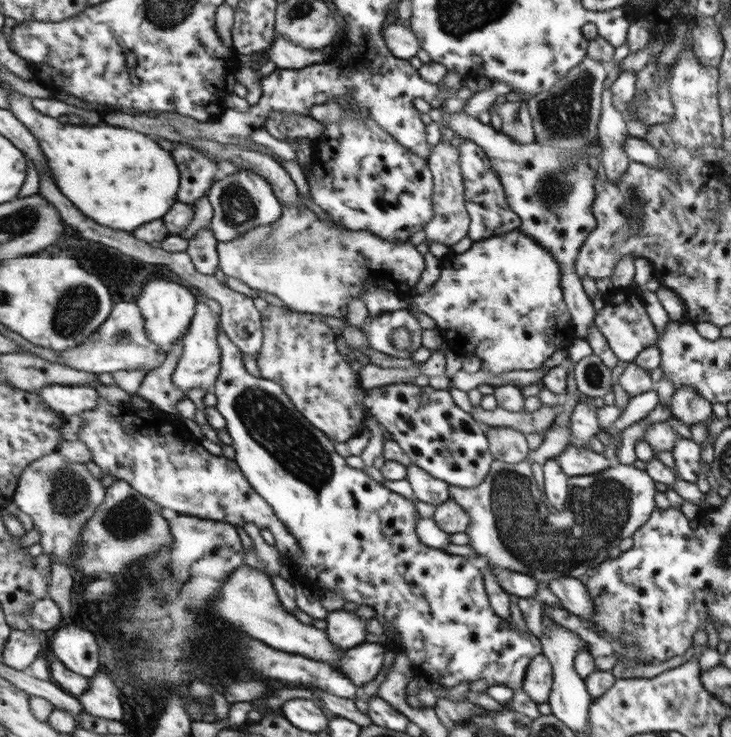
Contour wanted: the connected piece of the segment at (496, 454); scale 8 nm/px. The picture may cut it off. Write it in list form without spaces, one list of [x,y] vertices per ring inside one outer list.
[[[504,426],[484,427],[488,447],[494,460],[516,464],[526,461],[530,448],[521,430]]]

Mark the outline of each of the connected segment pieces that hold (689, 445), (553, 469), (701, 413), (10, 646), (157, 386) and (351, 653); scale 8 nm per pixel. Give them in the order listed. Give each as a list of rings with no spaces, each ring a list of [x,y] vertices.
[[[678,438],[671,453],[674,457],[677,472],[686,482],[698,482],[700,470],[702,470],[700,452],[703,444],[697,444],[692,439]]]
[[[554,458],[546,460],[546,463],[543,464],[543,473],[547,502],[559,514],[565,510],[569,500],[568,479],[570,477],[562,471],[562,467]]]
[[[686,385],[675,389],[669,408],[673,422],[682,421],[690,426],[697,422],[704,422],[712,416],[712,403],[704,399],[704,396],[700,395],[694,387]]]
[[[13,630],[10,642],[6,643],[2,662],[29,672],[40,650],[42,650],[42,640],[39,638],[39,632],[34,634],[34,630]]]
[[[176,340],[170,348],[165,355],[164,364],[146,375],[137,394],[156,404],[162,412],[177,416],[176,403],[184,397],[185,393],[173,383],[173,374],[177,371],[185,344],[183,340]]]
[[[362,643],[354,648],[346,649],[346,656],[342,658],[342,666],[338,670],[350,679],[356,686],[362,688],[364,684],[374,679],[384,666],[384,652],[381,643]]]

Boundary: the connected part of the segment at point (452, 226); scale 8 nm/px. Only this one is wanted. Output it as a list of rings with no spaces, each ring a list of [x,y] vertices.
[[[440,141],[429,154],[429,167],[434,181],[434,194],[432,194],[432,209],[434,216],[432,222],[425,228],[426,243],[434,241],[450,248],[468,236],[469,225],[472,223],[465,200],[465,179],[461,172],[460,153],[458,147],[450,145],[450,141]]]

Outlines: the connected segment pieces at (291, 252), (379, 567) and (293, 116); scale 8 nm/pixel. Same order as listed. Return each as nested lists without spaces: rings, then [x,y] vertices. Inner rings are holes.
[[[283,204],[285,211],[281,220],[262,225],[237,240],[219,242],[221,269],[225,275],[240,279],[256,291],[264,291],[279,297],[291,310],[311,315],[326,314],[327,318],[347,317],[353,299],[362,300],[368,288],[380,288],[404,300],[416,296],[416,288],[425,270],[425,259],[411,242],[387,242],[377,234],[353,231],[344,224],[322,220],[309,207]]]
[[[220,328],[220,344],[223,348],[223,364],[216,395],[218,397],[218,410],[226,417],[228,422],[228,432],[234,440],[233,446],[237,452],[236,461],[240,468],[245,472],[248,480],[254,485],[262,496],[269,500],[273,505],[278,517],[288,525],[288,528],[302,543],[304,554],[300,556],[293,564],[296,567],[295,576],[297,581],[302,581],[307,584],[310,589],[314,588],[312,582],[314,580],[322,581],[320,584],[321,590],[332,589],[346,600],[346,607],[358,607],[362,604],[371,606],[375,611],[378,621],[384,626],[391,625],[394,628],[395,634],[401,640],[401,652],[406,653],[406,657],[410,659],[417,672],[423,673],[427,678],[436,681],[440,686],[453,687],[460,682],[467,681],[472,684],[472,681],[484,679],[488,681],[490,686],[508,685],[508,687],[516,690],[523,688],[524,674],[530,661],[540,655],[542,652],[542,644],[538,637],[532,632],[518,630],[516,624],[506,622],[502,616],[493,610],[492,602],[489,600],[488,590],[485,588],[485,577],[478,568],[472,566],[472,562],[468,557],[458,556],[450,552],[444,552],[440,549],[434,549],[426,544],[422,544],[416,536],[416,514],[418,514],[415,504],[412,500],[401,496],[399,493],[390,492],[386,486],[378,484],[376,480],[370,480],[368,474],[364,474],[362,470],[354,470],[346,464],[346,458],[336,450],[336,441],[324,432],[318,425],[314,425],[302,411],[294,403],[289,393],[285,391],[284,385],[278,381],[266,379],[263,376],[258,378],[254,374],[248,372],[246,364],[244,364],[244,352],[230,338],[230,335],[224,328]]]
[[[274,111],[268,119],[267,130],[278,140],[294,142],[298,139],[317,139],[324,135],[326,124],[302,113]]]

